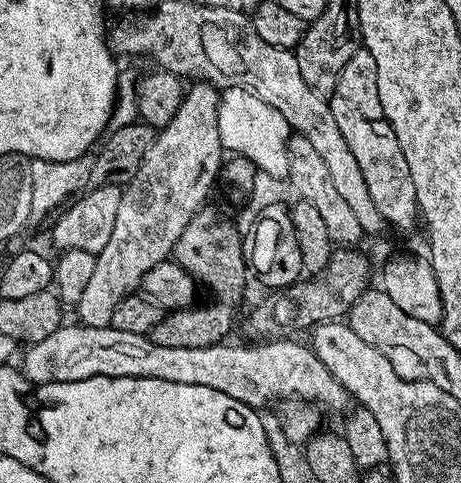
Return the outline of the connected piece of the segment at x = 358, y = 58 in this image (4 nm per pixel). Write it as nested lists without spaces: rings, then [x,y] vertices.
[[[363,46],[357,47],[356,53],[342,66],[336,77],[334,94],[330,98],[334,122],[338,122],[338,130],[342,130],[342,138],[346,138],[346,146],[350,154],[358,162],[358,170],[362,170],[362,178],[366,178],[366,186],[370,190],[370,198],[374,198],[374,206],[378,206],[378,214],[385,225],[393,224],[396,228],[410,228],[418,222],[416,195],[414,194],[414,178],[410,178],[410,166],[406,166],[406,158],[402,146],[398,146],[398,138],[394,138],[394,130],[384,116],[382,101],[378,99],[378,69],[374,58]]]

